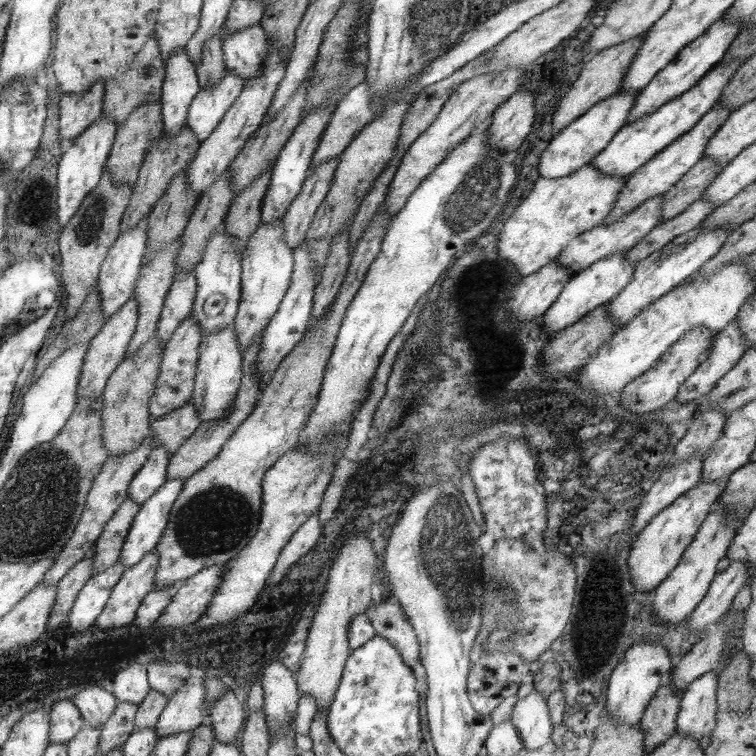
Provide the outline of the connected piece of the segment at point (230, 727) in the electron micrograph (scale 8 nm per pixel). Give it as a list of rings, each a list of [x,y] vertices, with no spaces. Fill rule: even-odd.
[[[225,692],[221,698],[215,700],[211,706],[209,716],[210,724],[215,734],[215,740],[220,742],[235,742],[238,732],[242,730],[242,724],[248,718],[246,706],[236,700],[235,692]]]

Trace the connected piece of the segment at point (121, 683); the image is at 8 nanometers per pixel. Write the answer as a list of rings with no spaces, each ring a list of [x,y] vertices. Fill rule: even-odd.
[[[139,662],[122,672],[117,672],[111,681],[112,694],[120,702],[140,704],[151,691],[147,679],[147,667]]]

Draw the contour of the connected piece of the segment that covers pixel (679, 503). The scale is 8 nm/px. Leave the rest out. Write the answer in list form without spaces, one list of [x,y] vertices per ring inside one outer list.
[[[703,477],[692,491],[680,496],[680,499],[670,504],[670,507],[658,512],[648,527],[638,532],[635,541],[630,545],[631,551],[628,558],[629,575],[638,592],[653,592],[668,578],[674,568],[678,567],[686,549],[696,539],[706,516],[716,507],[726,486],[728,486],[728,477],[718,478],[714,482],[706,481]]]

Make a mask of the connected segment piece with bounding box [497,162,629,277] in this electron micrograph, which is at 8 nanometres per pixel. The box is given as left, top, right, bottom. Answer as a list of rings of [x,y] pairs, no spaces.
[[[589,162],[562,178],[539,177],[498,234],[498,256],[509,260],[520,276],[534,274],[560,257],[569,243],[598,226],[613,210],[618,191],[629,176],[608,176]]]

